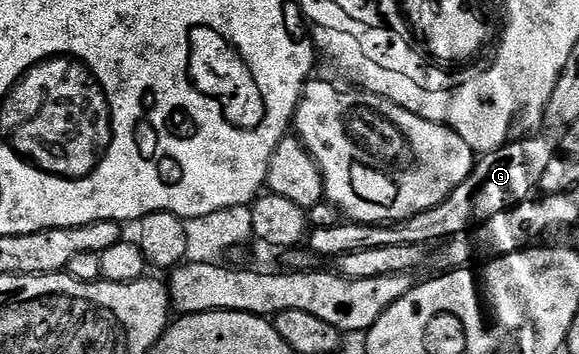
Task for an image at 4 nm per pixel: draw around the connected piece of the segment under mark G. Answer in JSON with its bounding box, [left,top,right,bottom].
[305,134,557,258]

